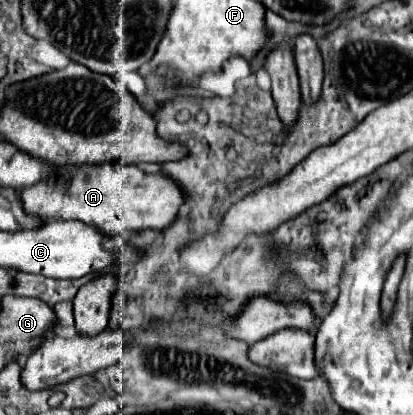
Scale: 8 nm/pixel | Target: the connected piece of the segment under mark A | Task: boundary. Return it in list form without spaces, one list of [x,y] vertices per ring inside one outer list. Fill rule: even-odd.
[[[99,164],[99,166],[67,166],[63,168],[63,176],[69,176],[67,182],[43,182],[33,188],[25,188],[21,192],[21,200],[25,204],[25,212],[35,212],[45,220],[81,220],[89,226],[99,228],[103,234],[123,234],[125,230],[165,230],[171,226],[171,220],[177,220],[181,206],[185,204],[181,186],[163,172],[145,174],[137,166],[121,166],[121,164]]]

